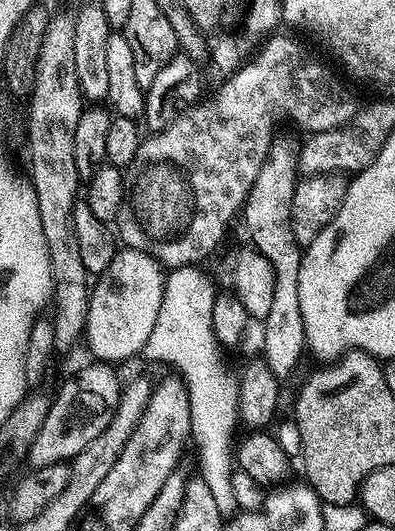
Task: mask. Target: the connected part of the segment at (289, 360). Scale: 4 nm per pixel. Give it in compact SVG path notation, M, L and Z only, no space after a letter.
M274 138L263 161L263 169L259 169L259 177L255 177L255 185L251 185L243 208L245 231L253 242L250 244L260 255L267 257L267 261L271 261L275 273L274 300L271 301L271 313L267 313L263 320L262 327L265 328L261 331L261 351L265 354L262 355L263 361L271 369L271 373L275 373L278 381L285 381L300 365L301 354L306 354L307 351L303 313L299 309L299 265L303 251L295 241L295 233L291 229L291 205L299 178L298 154L296 142L293 144L289 139Z

